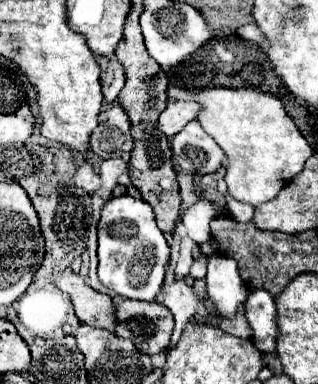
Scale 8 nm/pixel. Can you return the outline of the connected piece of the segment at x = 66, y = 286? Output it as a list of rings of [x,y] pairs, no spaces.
[[[71,270],[61,272],[55,278],[55,284],[71,296],[75,314],[83,324],[103,328],[109,332],[115,330],[115,304],[111,296],[93,290],[79,274]]]

